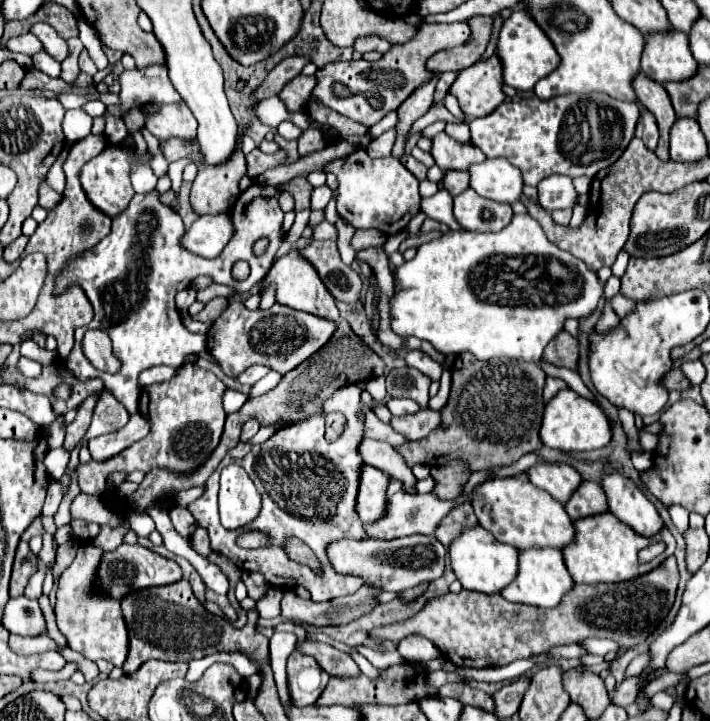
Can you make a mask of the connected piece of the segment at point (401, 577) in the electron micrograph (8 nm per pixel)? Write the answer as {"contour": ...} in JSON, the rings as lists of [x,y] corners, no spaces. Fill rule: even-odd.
{"contour":[[[412,534],[396,540],[338,540],[328,546],[328,558],[342,574],[356,574],[362,576],[364,582],[372,582],[384,590],[404,592],[418,584],[432,582],[444,574],[446,548],[434,536],[424,534]]]}

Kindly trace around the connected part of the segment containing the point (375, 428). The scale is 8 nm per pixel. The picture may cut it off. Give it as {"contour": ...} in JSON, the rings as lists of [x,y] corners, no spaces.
{"contour":[[[368,410],[368,418],[366,418],[366,438],[382,440],[382,442],[388,442],[396,448],[406,444],[406,438],[402,438],[402,434],[392,430],[392,426],[386,426],[384,422],[380,422],[372,410]]]}

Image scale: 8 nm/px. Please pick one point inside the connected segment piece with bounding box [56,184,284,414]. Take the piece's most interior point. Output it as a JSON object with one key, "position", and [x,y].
{"position":[131,277]}

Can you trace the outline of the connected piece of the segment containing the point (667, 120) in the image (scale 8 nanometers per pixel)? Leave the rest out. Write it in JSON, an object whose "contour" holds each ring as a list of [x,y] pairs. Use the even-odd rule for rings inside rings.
{"contour":[[[642,72],[634,78],[634,90],[636,90],[640,104],[644,104],[656,116],[656,124],[660,128],[660,142],[656,148],[656,156],[662,160],[670,160],[668,134],[678,118],[676,118],[676,112],[672,108],[670,98],[668,98],[668,92],[664,90],[662,84],[656,84],[654,80],[650,80]]]}

